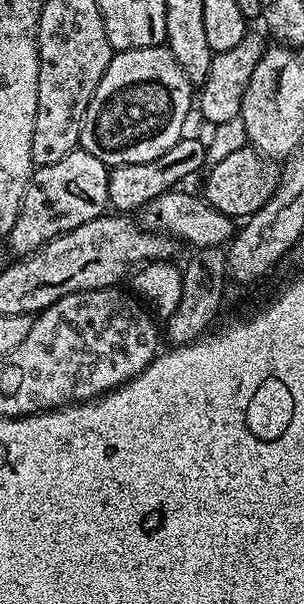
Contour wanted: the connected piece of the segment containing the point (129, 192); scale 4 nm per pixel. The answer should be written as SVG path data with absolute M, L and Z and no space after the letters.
M184 138L176 142L161 158L140 164L121 164L110 169L109 204L116 213L138 213L146 204L161 194L178 189L186 176L191 176L199 167L207 164L207 144L204 141Z

